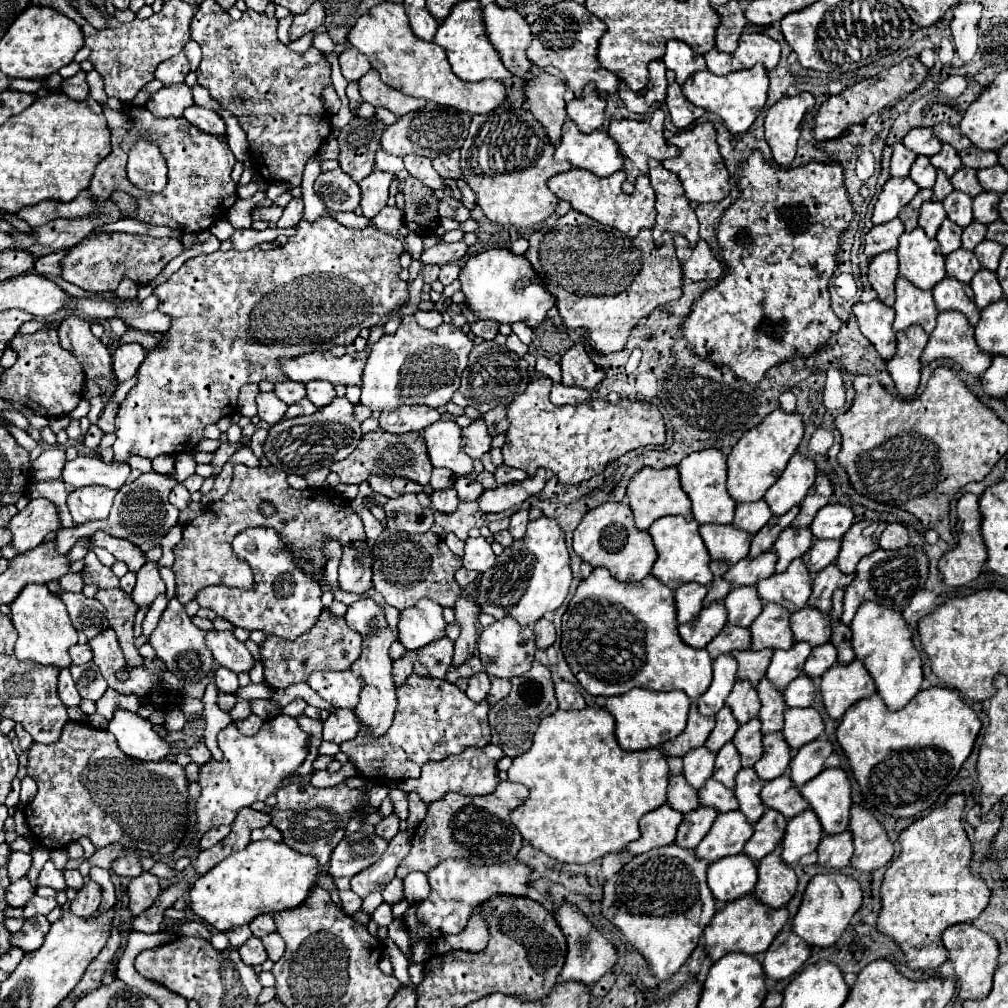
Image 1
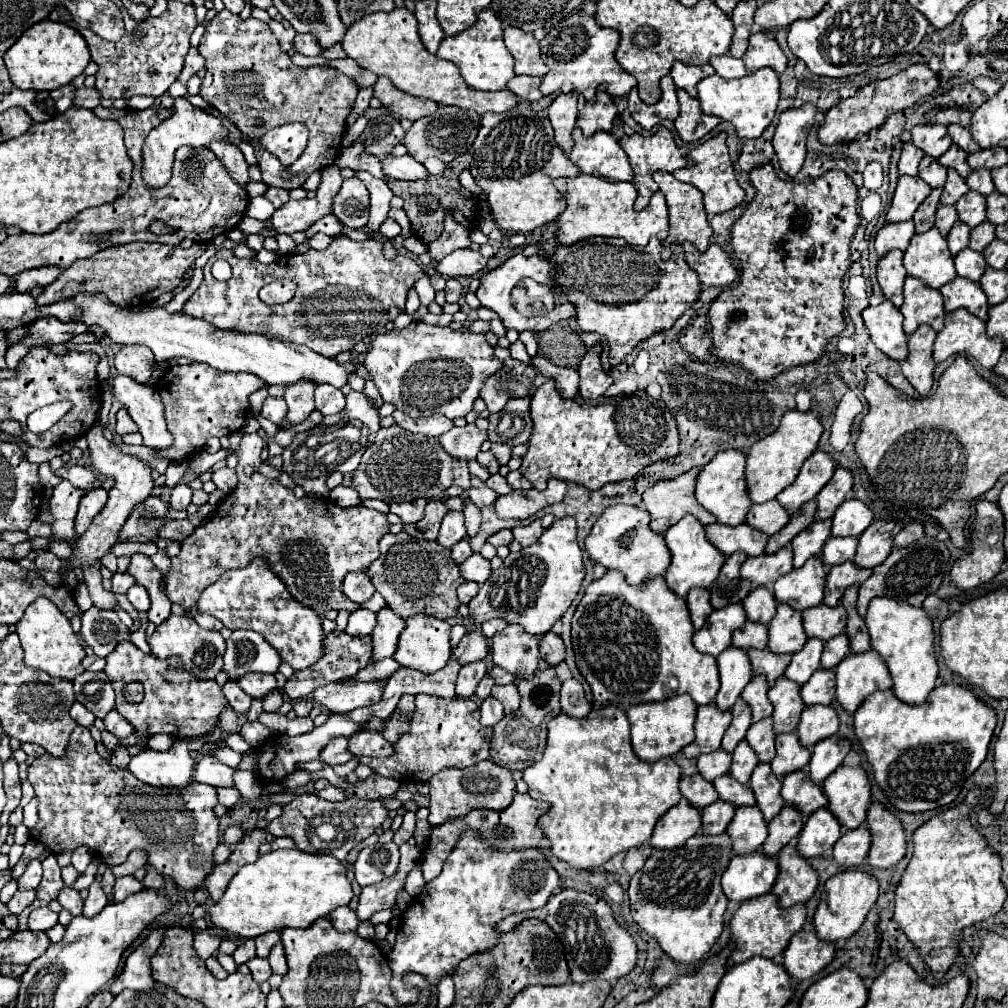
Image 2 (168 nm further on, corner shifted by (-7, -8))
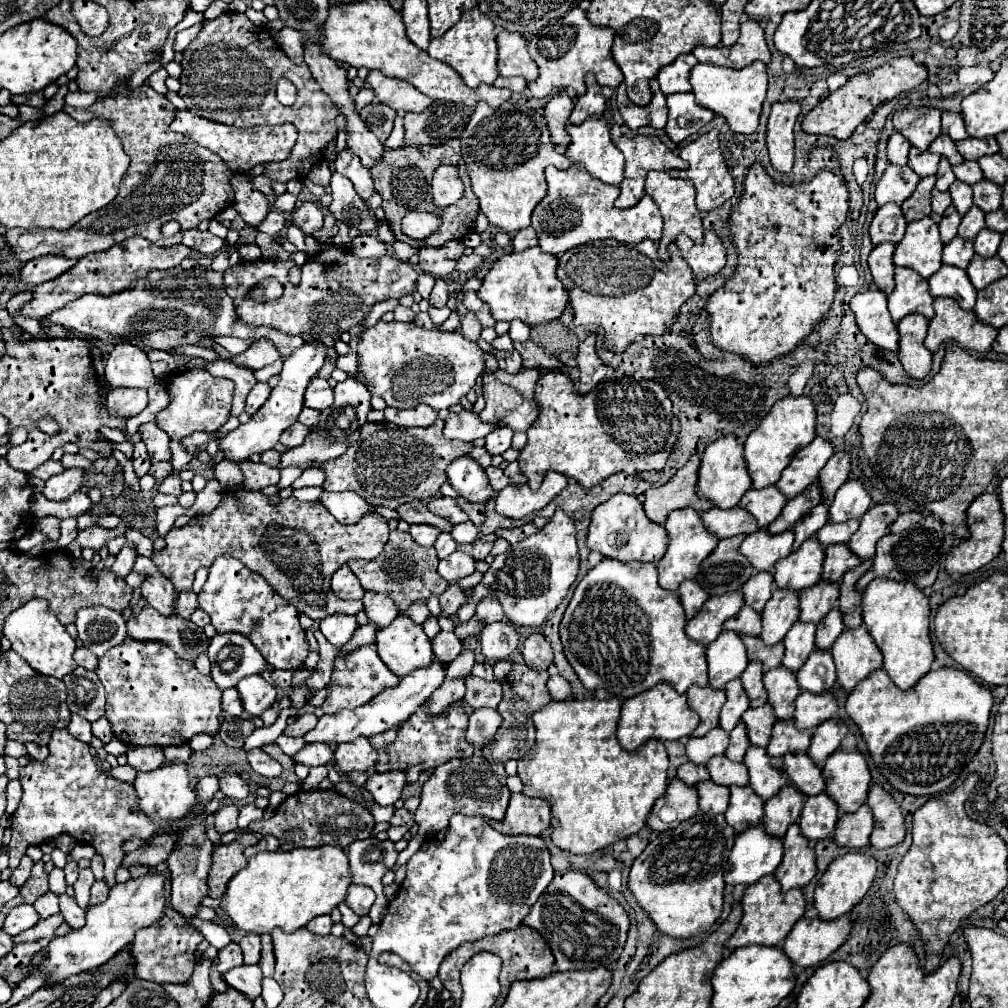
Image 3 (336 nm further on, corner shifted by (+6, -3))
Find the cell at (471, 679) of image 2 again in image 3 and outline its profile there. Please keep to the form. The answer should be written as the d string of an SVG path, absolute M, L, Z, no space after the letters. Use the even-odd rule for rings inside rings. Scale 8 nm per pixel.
M456 677L456 679L444 679L444 683L430 695L430 699L426 701L430 705L430 713L442 713L448 705L458 703L464 697L464 677Z

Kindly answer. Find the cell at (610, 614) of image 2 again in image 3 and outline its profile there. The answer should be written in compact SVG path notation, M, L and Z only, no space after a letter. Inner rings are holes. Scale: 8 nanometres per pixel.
M602 559L578 583L560 623L560 639L568 663L574 667L578 679L588 691L600 687L620 699L628 699L652 689L658 683L668 683L678 693L686 693L690 685L708 685L708 673L706 649L686 637L684 625L686 617L680 599L674 591L666 591L658 585L656 565L638 561L622 565L614 559Z

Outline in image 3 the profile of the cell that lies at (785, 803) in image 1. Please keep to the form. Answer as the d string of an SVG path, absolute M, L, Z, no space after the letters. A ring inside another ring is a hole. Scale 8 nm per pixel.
M788 753L782 757L784 773L792 787L796 787L802 795L820 795L824 791L824 777L820 767L816 767L806 753Z

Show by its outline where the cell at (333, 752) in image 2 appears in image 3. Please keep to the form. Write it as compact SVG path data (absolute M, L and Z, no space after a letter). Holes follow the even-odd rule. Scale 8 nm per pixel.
M306 743L304 749L300 749L294 755L294 761L304 763L308 767L314 767L314 765L330 763L332 757L334 757L334 751L332 751L332 747L328 743Z

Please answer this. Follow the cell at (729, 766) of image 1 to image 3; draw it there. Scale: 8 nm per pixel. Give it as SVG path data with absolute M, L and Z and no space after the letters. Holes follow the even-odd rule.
M740 721L732 731L730 731L730 745L728 745L728 749L726 749L726 757L730 759L730 761L742 761L744 759L744 753L746 753L746 749L750 747L750 743L748 743L748 737L746 737L746 727L744 727L744 723Z

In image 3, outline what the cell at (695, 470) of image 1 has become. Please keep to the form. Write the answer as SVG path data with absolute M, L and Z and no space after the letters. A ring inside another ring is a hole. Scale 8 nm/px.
M724 435L706 447L698 471L698 483L696 483L696 493L702 495L702 499L712 501L712 505L720 509L732 509L738 505L742 495L750 489L750 483L752 481L742 459L742 445L736 443L734 435Z

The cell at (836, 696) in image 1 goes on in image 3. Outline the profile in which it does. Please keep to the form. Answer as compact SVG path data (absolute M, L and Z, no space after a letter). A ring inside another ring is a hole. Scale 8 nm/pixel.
M860 625L858 629L844 629L844 633L836 639L836 643L830 649L832 659L836 663L836 683L844 689L844 691L852 691L862 679L866 679L872 671L882 669L882 653L876 647L876 643L872 641L872 637L868 635L866 627Z

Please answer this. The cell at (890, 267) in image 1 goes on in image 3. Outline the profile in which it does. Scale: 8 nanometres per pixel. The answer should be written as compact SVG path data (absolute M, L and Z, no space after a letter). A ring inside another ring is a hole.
M880 243L872 249L868 257L868 265L874 277L874 283L884 295L890 295L894 289L894 263L892 263L892 251L894 243Z

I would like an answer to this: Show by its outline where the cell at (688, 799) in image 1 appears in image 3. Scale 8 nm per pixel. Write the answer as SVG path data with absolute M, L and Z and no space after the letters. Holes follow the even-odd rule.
M684 763L682 767L678 767L678 775L680 781L684 781L688 787L696 787L702 781L708 781L710 775L706 771L706 767L702 765L694 765L694 763Z

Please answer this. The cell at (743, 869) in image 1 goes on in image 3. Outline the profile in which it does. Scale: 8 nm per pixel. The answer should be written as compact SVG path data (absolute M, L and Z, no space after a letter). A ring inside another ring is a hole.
M762 823L740 833L734 841L724 883L752 885L764 875L772 875L782 861L782 841L764 833Z

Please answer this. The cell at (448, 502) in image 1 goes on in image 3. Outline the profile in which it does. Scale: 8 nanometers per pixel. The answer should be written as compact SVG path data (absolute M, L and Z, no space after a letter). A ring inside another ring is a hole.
M410 525L410 535L418 545L430 547L430 545L434 545L440 531L436 531L436 527L428 527L428 525Z

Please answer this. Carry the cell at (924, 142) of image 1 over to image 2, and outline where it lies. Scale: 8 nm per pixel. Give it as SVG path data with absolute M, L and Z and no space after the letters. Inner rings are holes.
M917 124L911 128L913 144L917 144L925 154L939 158L943 152L949 150L951 136L947 134L947 126L941 124Z

